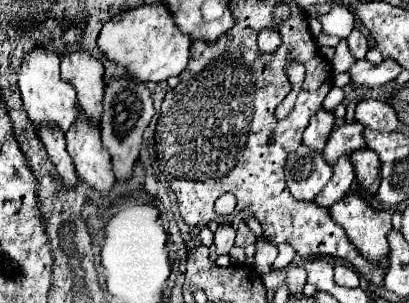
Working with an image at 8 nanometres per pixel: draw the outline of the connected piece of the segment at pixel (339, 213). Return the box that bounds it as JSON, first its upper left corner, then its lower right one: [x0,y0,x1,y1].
[330,193,392,263]

